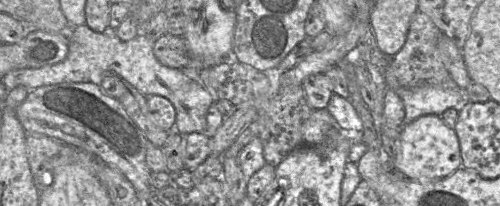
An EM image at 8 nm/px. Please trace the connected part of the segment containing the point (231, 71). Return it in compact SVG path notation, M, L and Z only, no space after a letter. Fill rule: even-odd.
M230 56L229 59L203 68L199 72L199 82L213 96L213 102L226 99L236 107L257 109L262 117L262 131L259 138L264 145L264 156L266 161L274 167L282 163L292 152L304 146L302 145L302 126L313 111L307 103L302 85L281 88L280 76L284 71L277 67L260 71Z

